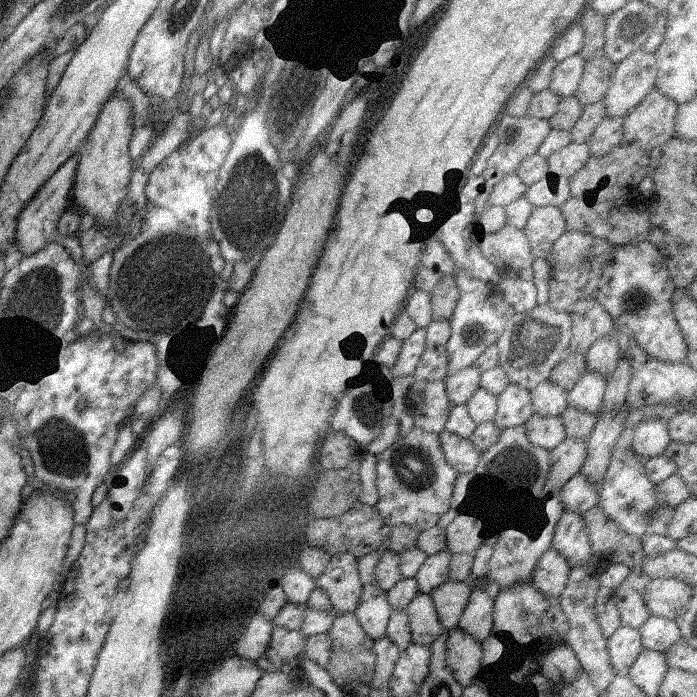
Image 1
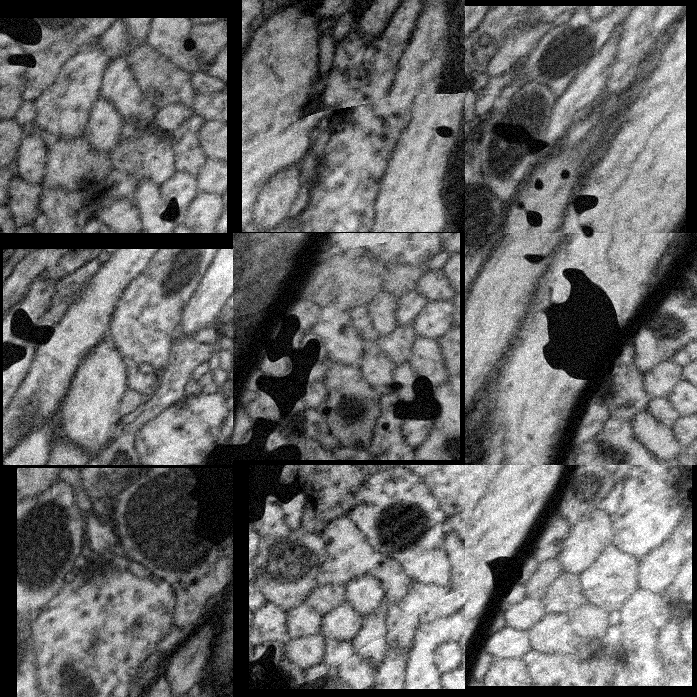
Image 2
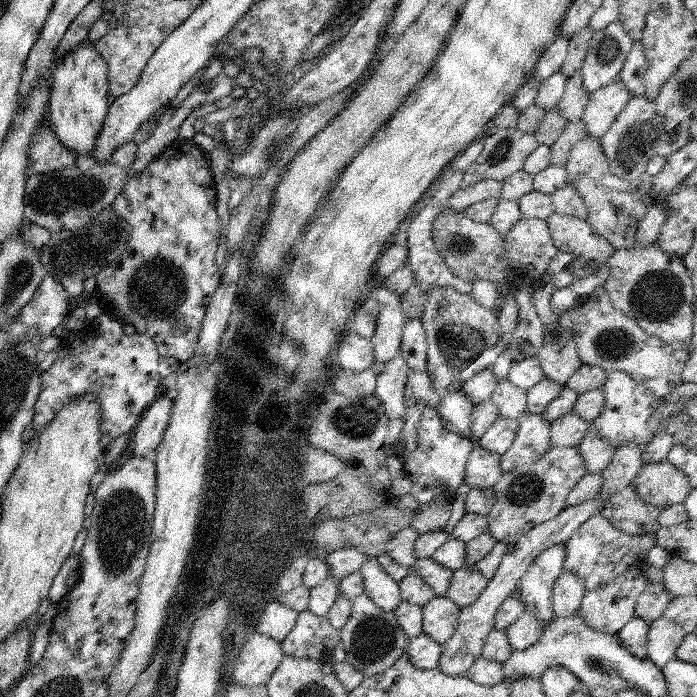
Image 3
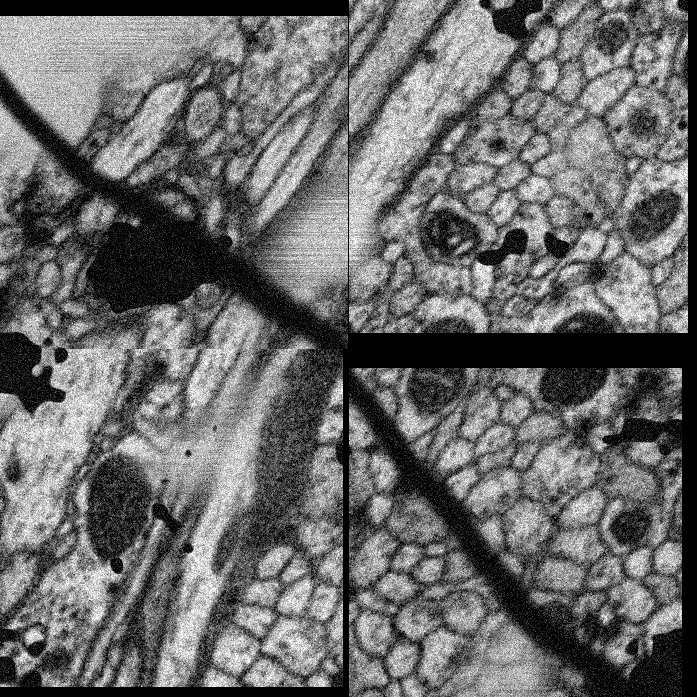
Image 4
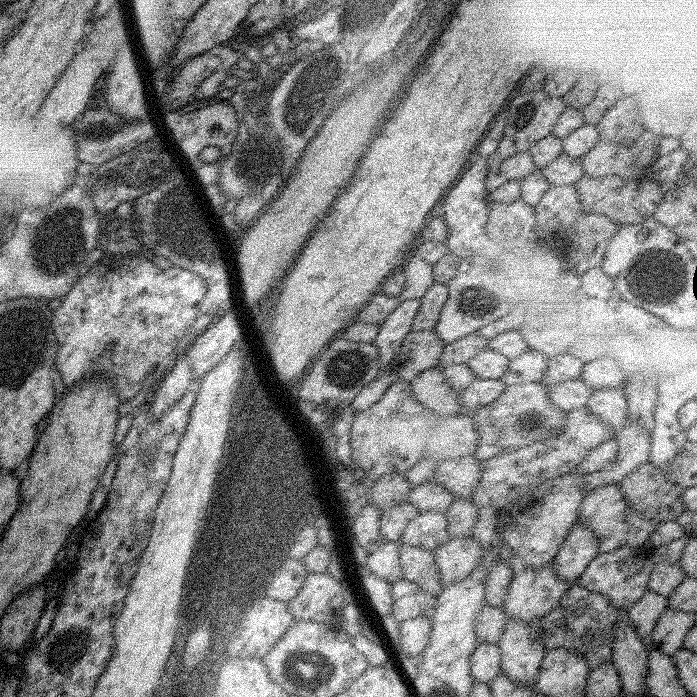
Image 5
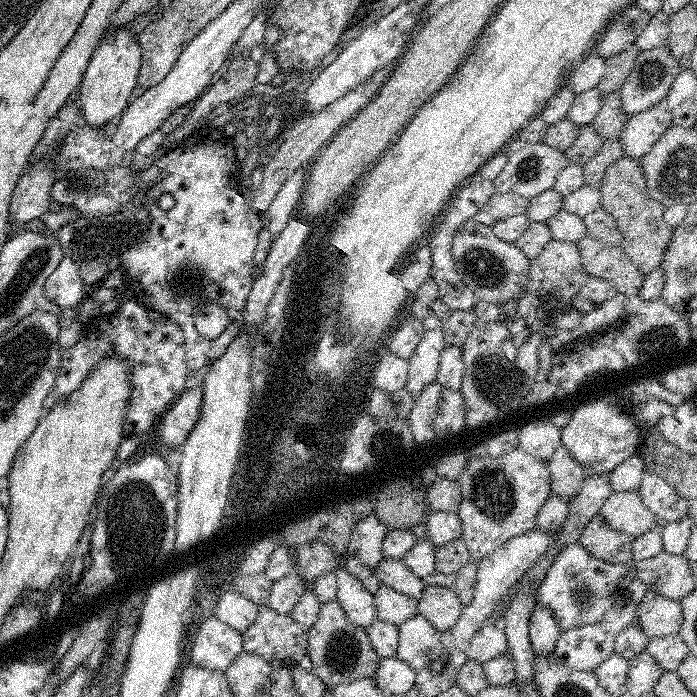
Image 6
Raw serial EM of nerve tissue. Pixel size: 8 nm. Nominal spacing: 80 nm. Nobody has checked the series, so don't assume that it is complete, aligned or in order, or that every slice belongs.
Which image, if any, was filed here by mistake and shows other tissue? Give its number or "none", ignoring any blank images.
none

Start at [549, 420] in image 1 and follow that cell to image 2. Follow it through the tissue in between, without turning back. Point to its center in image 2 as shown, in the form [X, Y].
[306, 653]

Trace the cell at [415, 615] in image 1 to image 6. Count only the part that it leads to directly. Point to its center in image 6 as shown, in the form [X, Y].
[394, 574]

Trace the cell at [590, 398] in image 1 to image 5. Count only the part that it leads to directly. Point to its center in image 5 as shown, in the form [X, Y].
[605, 374]

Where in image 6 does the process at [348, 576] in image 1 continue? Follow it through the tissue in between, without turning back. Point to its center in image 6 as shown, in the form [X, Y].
[357, 603]

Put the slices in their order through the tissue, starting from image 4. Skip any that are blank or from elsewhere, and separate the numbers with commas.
4, 6, 3, 5, 2, 1

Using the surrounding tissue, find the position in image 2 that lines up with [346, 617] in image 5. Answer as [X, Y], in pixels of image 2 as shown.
[308, 421]

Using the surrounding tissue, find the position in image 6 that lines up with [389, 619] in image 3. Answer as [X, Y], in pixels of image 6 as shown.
[361, 631]

